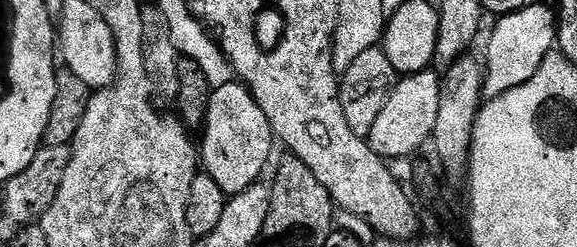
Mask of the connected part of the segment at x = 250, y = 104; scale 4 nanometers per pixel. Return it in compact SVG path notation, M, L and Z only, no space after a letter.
M237 80L213 87L206 110L206 121L200 138L200 166L227 194L244 192L249 186L259 185L262 173L270 162L270 153L276 147L274 129L264 116L264 108Z

